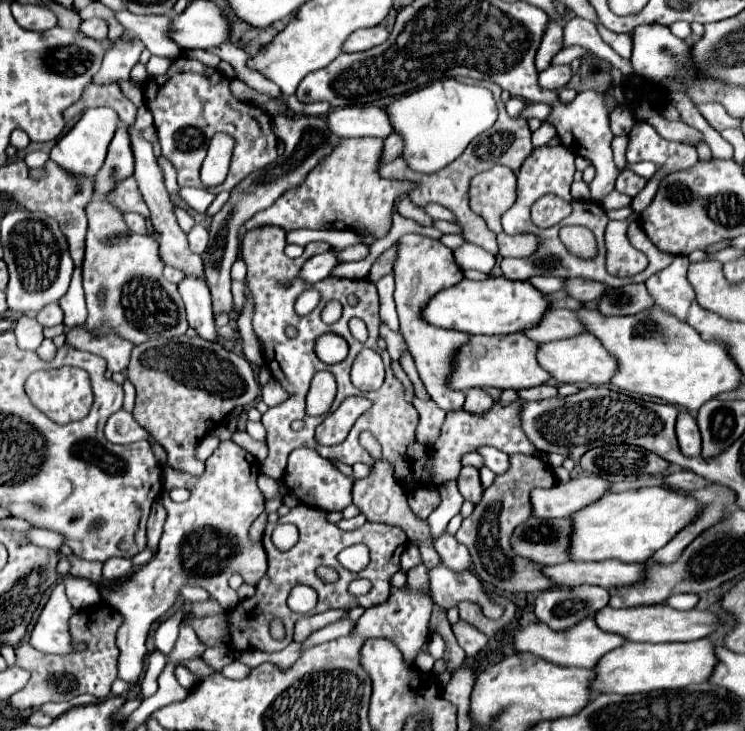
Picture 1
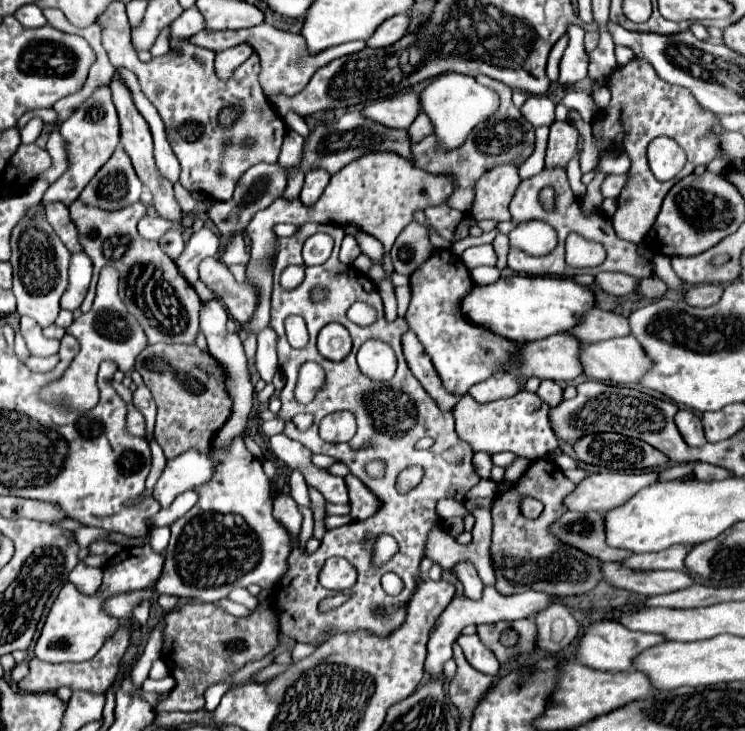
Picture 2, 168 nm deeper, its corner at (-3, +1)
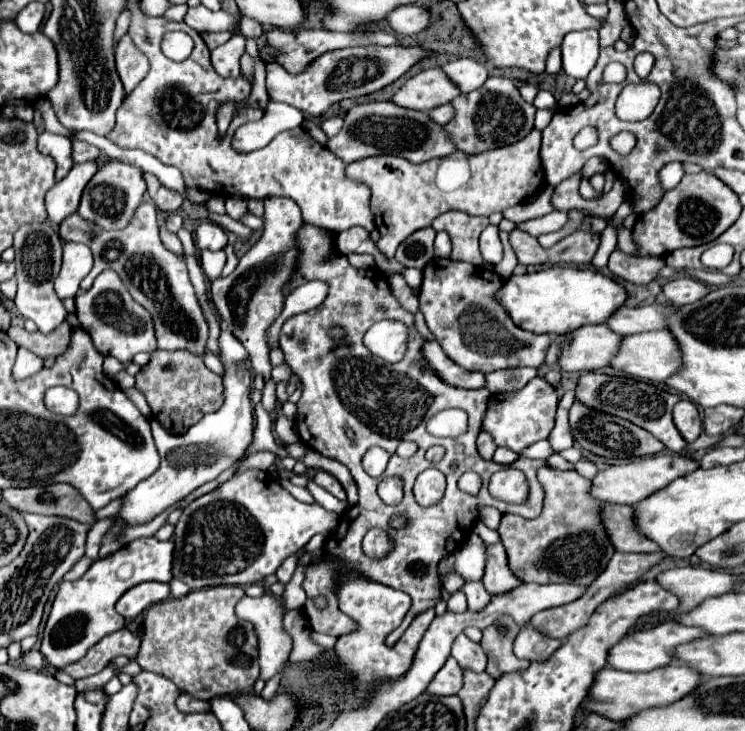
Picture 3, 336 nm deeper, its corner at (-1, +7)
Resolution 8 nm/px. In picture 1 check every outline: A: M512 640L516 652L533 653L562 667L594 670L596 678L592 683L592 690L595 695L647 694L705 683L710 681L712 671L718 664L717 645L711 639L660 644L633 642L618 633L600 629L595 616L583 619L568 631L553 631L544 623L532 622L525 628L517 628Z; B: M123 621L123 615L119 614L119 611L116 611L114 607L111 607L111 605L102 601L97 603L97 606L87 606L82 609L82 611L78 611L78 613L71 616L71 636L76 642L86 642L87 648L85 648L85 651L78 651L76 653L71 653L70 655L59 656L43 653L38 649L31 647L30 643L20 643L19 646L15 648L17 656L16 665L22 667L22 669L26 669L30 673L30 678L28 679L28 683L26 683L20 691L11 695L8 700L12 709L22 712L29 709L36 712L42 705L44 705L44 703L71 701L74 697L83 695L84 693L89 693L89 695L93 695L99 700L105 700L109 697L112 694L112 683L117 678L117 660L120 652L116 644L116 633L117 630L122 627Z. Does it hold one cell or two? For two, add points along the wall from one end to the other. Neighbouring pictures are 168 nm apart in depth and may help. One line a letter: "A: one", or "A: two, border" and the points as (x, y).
A: two, border (627, 639), (622, 645), (607, 652), (598, 661), (594, 669)
B: one

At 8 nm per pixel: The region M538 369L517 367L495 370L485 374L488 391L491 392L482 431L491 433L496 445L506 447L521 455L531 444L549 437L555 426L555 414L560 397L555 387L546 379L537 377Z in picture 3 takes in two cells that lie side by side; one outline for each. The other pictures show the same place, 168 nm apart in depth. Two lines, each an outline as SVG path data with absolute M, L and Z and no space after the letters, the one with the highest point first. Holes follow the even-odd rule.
M517 367L495 370L485 374L487 386L491 393L507 393L524 388L530 380L537 377L538 369Z
M535 377L524 388L507 393L491 393L482 431L491 433L496 445L521 455L531 444L549 437L555 426L555 414L560 397L546 379Z

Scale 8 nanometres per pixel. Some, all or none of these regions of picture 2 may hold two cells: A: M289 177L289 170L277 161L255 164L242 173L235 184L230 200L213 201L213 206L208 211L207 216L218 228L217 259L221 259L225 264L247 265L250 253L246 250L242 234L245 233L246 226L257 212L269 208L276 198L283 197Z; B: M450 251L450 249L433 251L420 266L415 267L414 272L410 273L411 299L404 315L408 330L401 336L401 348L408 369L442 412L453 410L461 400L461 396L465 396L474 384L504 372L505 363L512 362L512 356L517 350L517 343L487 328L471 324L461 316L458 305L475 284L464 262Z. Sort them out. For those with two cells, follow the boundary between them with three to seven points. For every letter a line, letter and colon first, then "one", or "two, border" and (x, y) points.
A: two, border (241, 235), (235, 234), (227, 242), (221, 258)
B: two, border (408, 329), (421, 343), (441, 385), (449, 393), (460, 397)

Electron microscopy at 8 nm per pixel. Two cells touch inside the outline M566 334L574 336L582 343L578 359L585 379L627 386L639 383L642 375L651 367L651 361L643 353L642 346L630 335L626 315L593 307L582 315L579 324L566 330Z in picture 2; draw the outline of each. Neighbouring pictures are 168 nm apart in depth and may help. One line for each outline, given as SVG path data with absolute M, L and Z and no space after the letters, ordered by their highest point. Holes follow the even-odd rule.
M593 307L582 315L579 324L566 330L566 334L574 336L582 344L590 344L630 335L630 325L626 315L606 312Z
M632 335L609 338L590 344L583 343L579 349L578 359L582 365L585 379L610 383L611 385L627 386L639 383L642 375L651 367L650 359L647 359L642 346Z

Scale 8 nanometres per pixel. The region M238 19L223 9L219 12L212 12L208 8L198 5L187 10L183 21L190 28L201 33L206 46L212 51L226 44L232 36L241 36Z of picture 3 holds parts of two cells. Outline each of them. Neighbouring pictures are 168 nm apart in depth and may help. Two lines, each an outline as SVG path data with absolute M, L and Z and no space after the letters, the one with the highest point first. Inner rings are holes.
M198 5L187 10L183 21L199 33L230 32L232 36L241 36L238 19L223 9L219 12L212 12L208 8Z
M208 32L201 33L201 36L206 46L208 46L208 49L211 51L226 44L232 37L230 32Z

